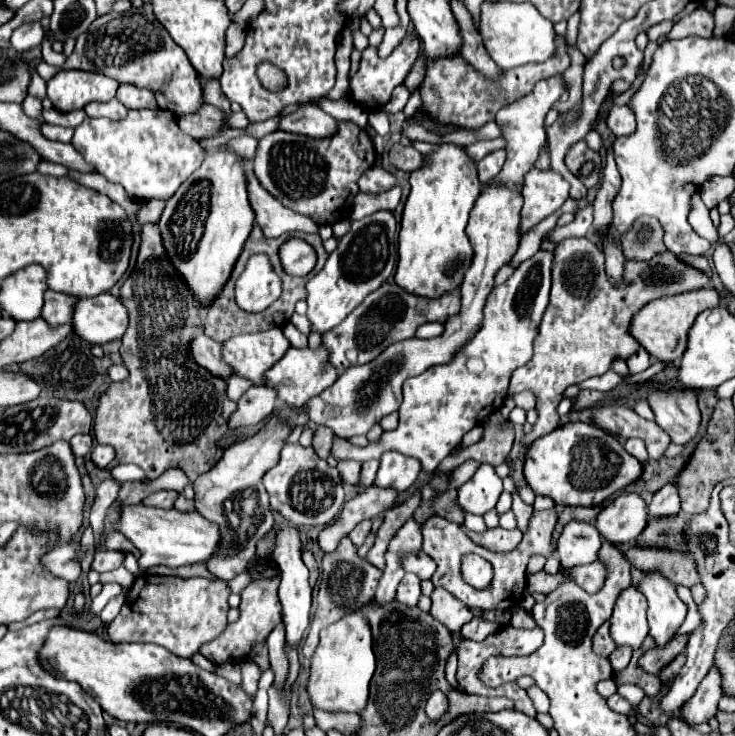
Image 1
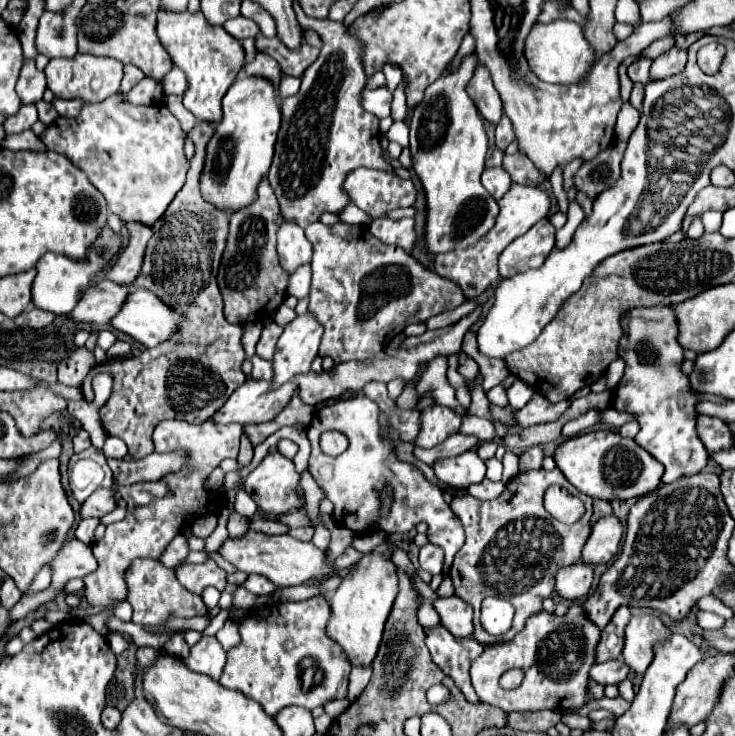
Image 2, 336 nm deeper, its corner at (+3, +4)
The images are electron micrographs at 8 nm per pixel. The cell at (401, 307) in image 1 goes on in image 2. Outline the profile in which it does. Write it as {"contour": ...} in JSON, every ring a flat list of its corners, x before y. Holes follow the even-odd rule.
{"contour":[[315,221,305,229,305,235,313,243,309,313,325,329,319,357,331,357,335,363,371,359,407,325,425,323,429,317,465,301,453,281,423,267,401,247,381,243,365,225,355,227,341,221,323,225]]}

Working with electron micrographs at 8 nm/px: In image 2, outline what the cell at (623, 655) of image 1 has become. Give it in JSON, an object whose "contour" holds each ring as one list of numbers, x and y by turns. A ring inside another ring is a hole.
{"contour":[[613,659,605,663,597,663,591,667,591,679,601,685,619,685,629,673,629,667,623,659]]}

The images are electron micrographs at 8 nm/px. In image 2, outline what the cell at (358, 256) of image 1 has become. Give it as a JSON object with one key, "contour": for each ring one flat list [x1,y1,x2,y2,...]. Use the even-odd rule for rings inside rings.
{"contour":[[309,313,295,317,277,341,273,357,273,381,271,389,279,389,283,383,293,381,295,375,311,371,311,363,317,357,323,327]]}

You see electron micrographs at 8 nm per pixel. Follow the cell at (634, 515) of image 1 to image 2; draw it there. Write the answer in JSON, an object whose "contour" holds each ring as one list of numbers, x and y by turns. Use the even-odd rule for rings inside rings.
{"contour":[[615,515,601,517,591,531,591,537,587,539,587,545,583,547,583,563,587,565,601,565,611,561,617,551,623,537,623,525]]}

